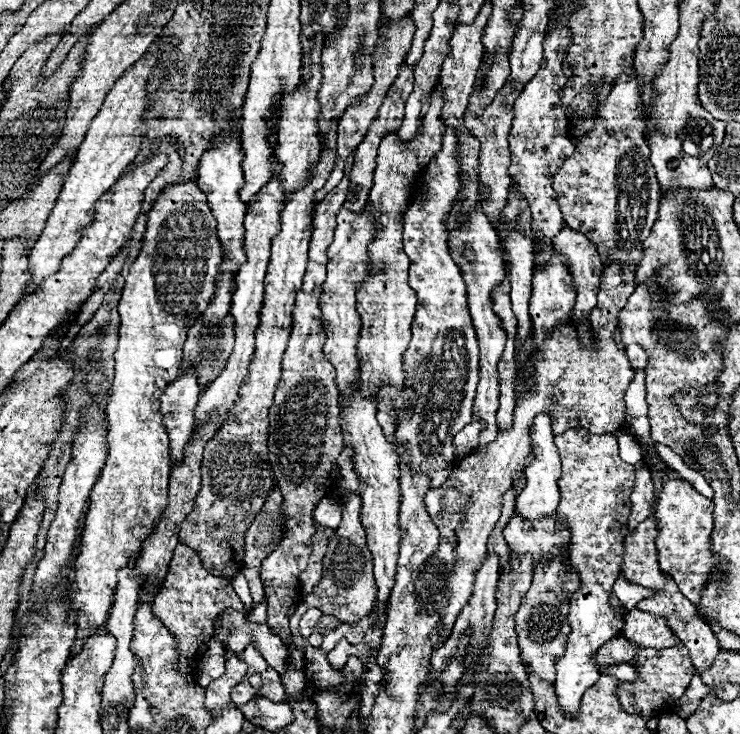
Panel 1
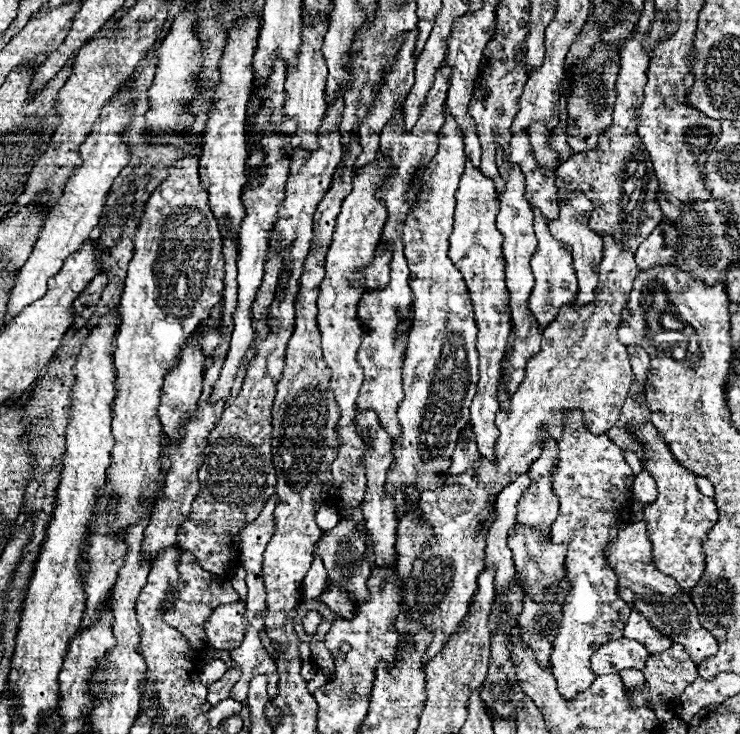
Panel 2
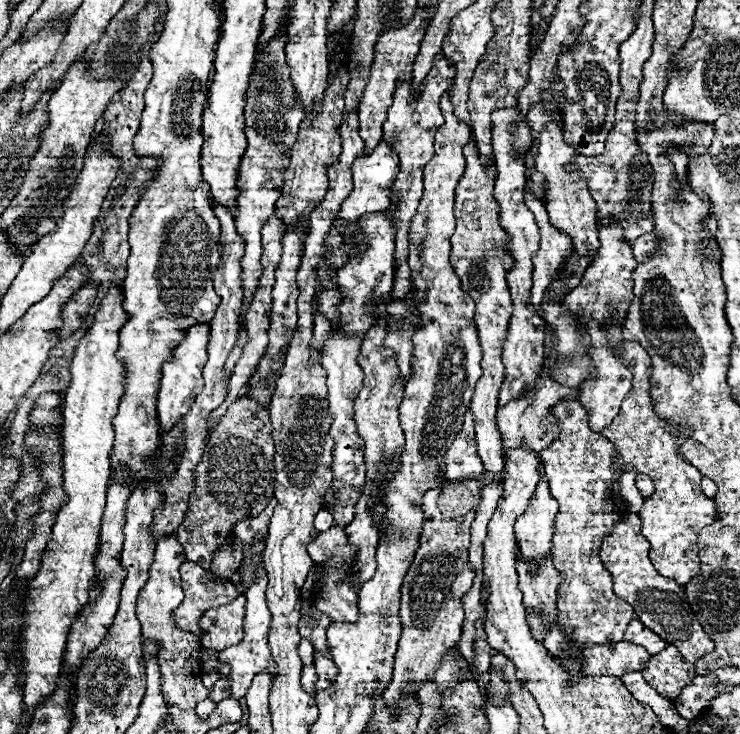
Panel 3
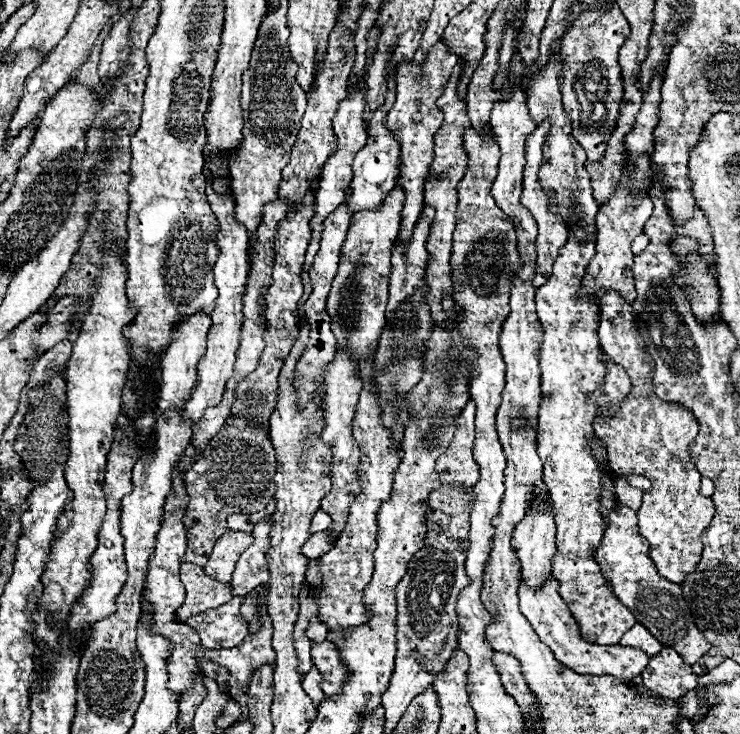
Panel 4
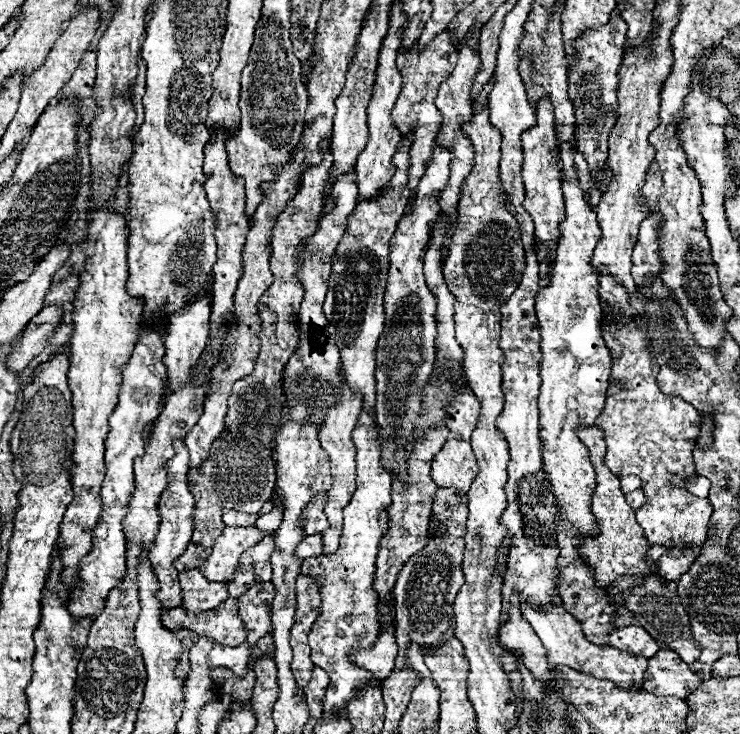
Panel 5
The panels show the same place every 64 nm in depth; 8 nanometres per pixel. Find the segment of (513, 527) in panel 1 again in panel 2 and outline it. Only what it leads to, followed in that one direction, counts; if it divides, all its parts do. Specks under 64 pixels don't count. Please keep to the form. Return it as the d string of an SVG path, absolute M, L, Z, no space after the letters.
M516 526L512 532L510 532L510 538L508 538L508 546L510 550L514 552L514 562L516 562L516 568L518 572L522 574L522 578L526 578L526 594L530 594L536 602L542 602L544 598L544 590L548 590L552 586L554 580L562 578L564 576L564 568L562 568L562 562L564 562L564 556L566 556L566 548L562 544L552 544L550 536L544 536L542 532L538 530L530 530L526 526Z

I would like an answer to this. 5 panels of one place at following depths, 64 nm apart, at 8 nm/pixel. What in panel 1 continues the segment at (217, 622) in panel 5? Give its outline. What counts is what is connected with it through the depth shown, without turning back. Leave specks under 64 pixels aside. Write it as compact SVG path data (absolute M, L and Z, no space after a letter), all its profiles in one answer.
M224 610L220 620L222 624L214 630L214 636L224 648L240 654L240 650L244 650L248 644L254 644L267 663L282 676L282 670L286 670L288 650L266 624L250 624L244 610Z

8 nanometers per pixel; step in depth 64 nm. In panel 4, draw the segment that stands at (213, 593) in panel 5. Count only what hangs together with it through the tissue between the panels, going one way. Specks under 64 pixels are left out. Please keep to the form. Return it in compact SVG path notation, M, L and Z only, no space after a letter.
M184 562L180 568L180 580L186 588L186 602L176 610L180 622L192 618L194 614L206 612L210 608L218 608L232 600L230 584L214 582L200 566Z

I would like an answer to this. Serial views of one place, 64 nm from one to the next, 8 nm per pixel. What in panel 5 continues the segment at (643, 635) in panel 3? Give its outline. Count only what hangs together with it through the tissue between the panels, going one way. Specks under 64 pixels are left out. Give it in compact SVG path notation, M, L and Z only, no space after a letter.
M630 626L630 628L622 628L622 630L614 632L610 636L610 646L632 652L632 654L642 654L646 658L656 656L656 652L660 650L656 640L640 626Z

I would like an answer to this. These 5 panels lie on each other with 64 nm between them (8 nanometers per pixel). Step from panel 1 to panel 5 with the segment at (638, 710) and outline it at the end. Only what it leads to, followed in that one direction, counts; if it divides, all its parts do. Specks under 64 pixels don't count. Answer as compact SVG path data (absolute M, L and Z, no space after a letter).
M660 650L654 658L650 658L642 688L658 696L686 698L700 684L702 680L688 668L686 662L682 662L676 652Z

